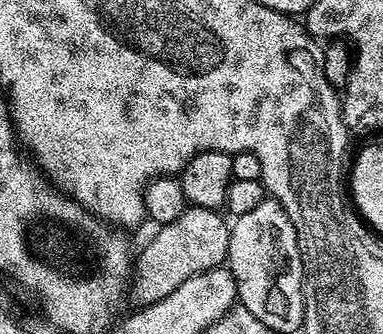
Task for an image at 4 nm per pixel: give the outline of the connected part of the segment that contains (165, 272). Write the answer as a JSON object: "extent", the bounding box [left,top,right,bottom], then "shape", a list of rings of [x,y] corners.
{"extent":[130,205,230,306],"shape":[[[193,205],[184,210],[178,219],[173,222],[159,226],[155,231],[156,234],[149,239],[144,245],[144,250],[139,250],[138,256],[134,261],[134,272],[130,278],[130,297],[136,300],[137,306],[158,303],[158,299],[166,299],[170,291],[182,287],[186,279],[194,275],[202,275],[202,271],[221,268],[228,260],[228,248],[230,247],[230,228],[229,222],[224,222],[225,214],[215,209],[203,209]]]}

